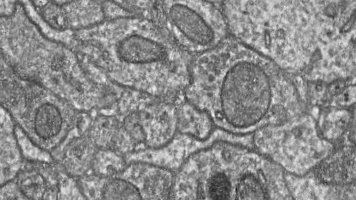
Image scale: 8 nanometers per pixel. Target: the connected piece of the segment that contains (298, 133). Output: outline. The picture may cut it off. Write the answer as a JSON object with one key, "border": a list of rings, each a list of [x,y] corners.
{"border":[[[307,110],[291,121],[279,125],[267,125],[253,133],[255,150],[280,165],[285,172],[303,176],[314,170],[335,151],[337,144],[322,138],[318,132],[316,113]]]}

